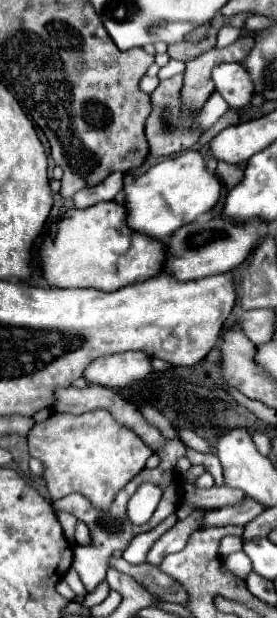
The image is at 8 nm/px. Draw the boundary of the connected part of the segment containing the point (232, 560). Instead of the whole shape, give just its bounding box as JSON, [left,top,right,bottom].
[223,552,251,578]

